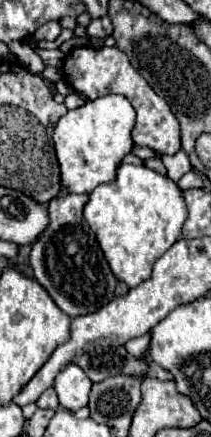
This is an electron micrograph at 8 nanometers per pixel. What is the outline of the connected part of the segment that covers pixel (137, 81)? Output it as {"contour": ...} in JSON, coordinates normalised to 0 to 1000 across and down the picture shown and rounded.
{"contour":[[[365,108],[346,112],[299,144],[299,172],[308,185],[393,213],[412,227],[460,227],[479,217],[564,213],[592,217],[621,240],[649,254],[649,281],[630,291],[630,323],[640,332],[735,341],[763,355],[829,355],[858,341],[858,300],[829,263],[810,263],[810,249],[791,236],[735,217],[735,208],[706,199],[706,190],[621,153],[602,126],[564,117],[555,108]]]}

